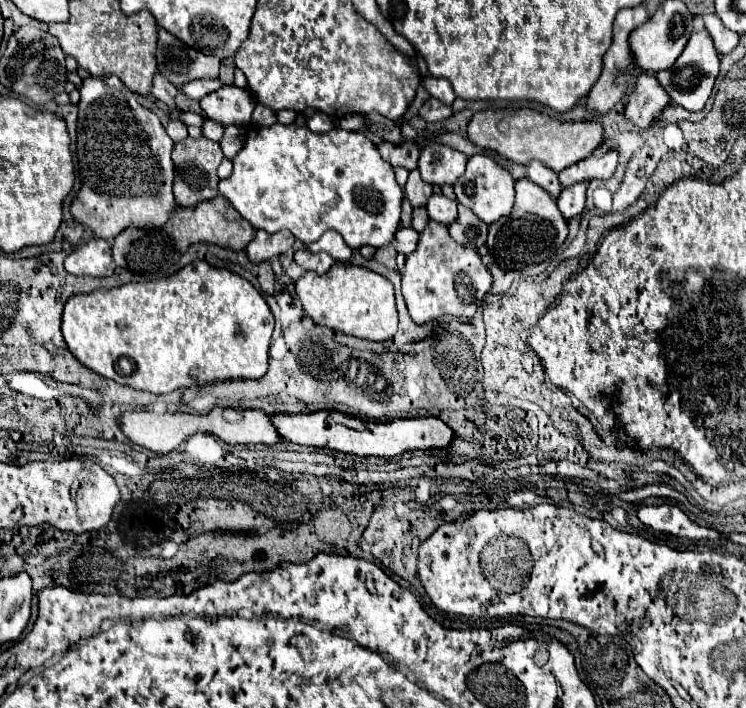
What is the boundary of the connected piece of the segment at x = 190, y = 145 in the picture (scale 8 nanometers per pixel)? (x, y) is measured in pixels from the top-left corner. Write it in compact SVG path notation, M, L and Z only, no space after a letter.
M206 136L200 138L186 138L182 142L174 142L174 152L172 152L172 160L174 160L174 198L176 204L180 206L194 206L200 200L210 200L218 196L218 176L216 170L222 162L224 154L220 150L218 142L208 140Z

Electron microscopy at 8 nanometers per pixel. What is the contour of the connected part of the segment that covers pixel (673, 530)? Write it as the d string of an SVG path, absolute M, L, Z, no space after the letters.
M666 504L664 506L640 506L636 510L636 516L640 518L642 524L652 526L658 532L668 532L674 536L694 538L694 540L700 540L700 538L714 540L714 528L698 526L676 506L666 506Z

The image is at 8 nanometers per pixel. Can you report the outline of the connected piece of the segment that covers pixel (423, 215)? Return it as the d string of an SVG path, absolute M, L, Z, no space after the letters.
M414 208L414 212L412 212L412 228L416 232L422 232L424 226L426 226L426 222L428 222L426 208Z

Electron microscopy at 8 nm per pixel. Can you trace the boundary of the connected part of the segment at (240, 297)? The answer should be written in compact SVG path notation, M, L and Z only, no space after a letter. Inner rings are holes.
M196 260L188 266L184 266L182 270L178 270L176 274L162 278L162 280L154 280L154 282L130 282L118 288L98 288L94 292L88 294L72 294L66 304L64 304L64 312L62 312L62 334L64 340L68 344L68 350L90 370L94 370L96 374L116 380L118 384L126 384L132 386L136 390L148 390L154 394L166 394L170 390L178 390L178 388L188 388L188 386L200 386L212 380L232 380L232 378L262 378L268 370L268 348L270 348L270 338L272 338L272 330L274 330L274 318L272 312L266 304L266 300L260 296L260 292L244 278L236 276L230 270L224 268L214 268L202 260ZM120 360L128 360L128 368L120 366Z

